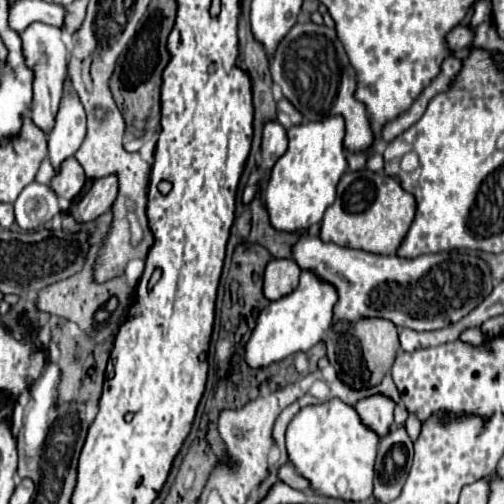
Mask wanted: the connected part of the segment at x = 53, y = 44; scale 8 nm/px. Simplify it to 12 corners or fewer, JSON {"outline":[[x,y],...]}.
{"outline":[[32,22],[22,56],[34,72],[32,120],[46,134],[58,110],[68,50],[60,30]]}

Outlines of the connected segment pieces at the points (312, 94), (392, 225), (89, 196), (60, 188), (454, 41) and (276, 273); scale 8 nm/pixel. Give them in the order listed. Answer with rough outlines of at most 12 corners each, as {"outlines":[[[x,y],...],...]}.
{"outlines":[[[298,22],[270,58],[304,116],[346,120],[344,148],[372,144],[356,72],[336,32]],[[346,172],[320,238],[388,256],[416,200],[396,178]],[[118,176],[94,180],[74,210],[78,222],[96,220],[118,196]],[[74,156],[50,180],[56,196],[74,200],[86,184],[86,172]],[[456,26],[448,34],[450,50],[464,50],[474,42],[472,26]],[[292,258],[270,260],[264,296],[276,300],[298,286],[300,266]]]}

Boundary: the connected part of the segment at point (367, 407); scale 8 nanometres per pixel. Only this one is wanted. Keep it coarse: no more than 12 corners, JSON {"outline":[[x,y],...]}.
{"outline":[[384,394],[358,400],[354,408],[378,436],[394,422],[396,404]]}

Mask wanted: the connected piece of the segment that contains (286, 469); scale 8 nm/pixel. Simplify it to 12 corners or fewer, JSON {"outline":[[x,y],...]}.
{"outline":[[292,464],[282,466],[278,476],[292,488],[312,490],[310,482],[294,470]]}

